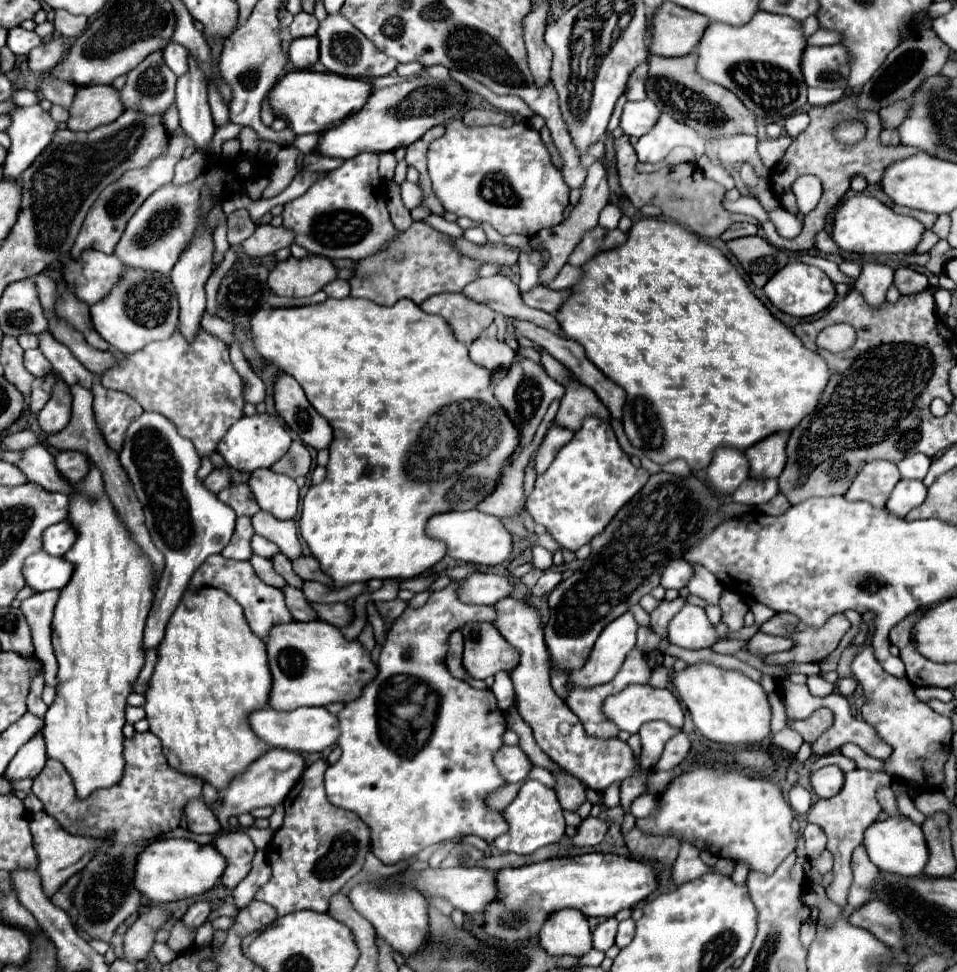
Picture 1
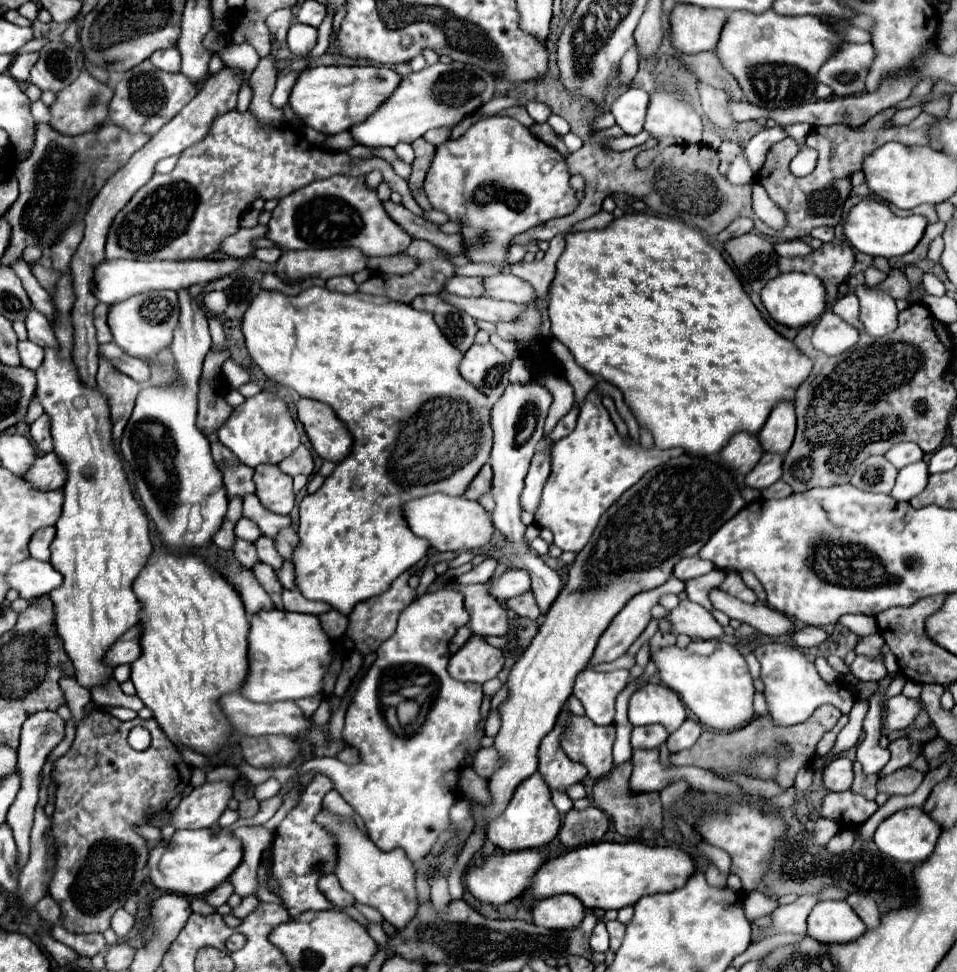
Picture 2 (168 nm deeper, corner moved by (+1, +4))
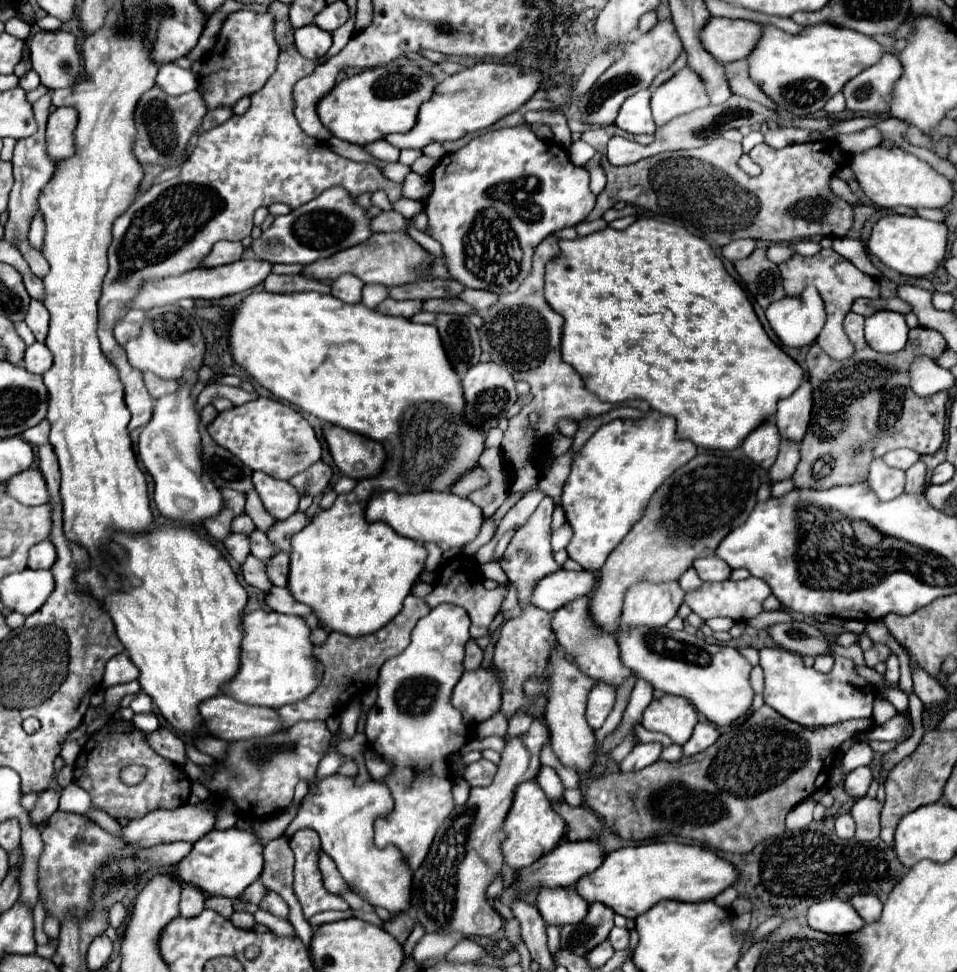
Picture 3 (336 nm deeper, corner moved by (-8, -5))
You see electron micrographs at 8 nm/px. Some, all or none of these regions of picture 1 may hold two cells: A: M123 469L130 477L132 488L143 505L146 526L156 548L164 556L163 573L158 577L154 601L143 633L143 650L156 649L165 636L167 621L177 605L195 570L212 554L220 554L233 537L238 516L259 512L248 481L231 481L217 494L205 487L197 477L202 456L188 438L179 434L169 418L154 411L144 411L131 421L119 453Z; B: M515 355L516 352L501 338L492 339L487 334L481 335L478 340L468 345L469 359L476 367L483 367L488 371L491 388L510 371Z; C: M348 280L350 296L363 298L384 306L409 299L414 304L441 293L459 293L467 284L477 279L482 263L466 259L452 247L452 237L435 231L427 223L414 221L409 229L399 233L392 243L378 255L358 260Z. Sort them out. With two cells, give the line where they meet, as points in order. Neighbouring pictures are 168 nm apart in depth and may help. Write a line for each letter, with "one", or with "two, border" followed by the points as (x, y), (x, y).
A: two, border (217, 494), (227, 504), (237, 516)
B: one
C: one

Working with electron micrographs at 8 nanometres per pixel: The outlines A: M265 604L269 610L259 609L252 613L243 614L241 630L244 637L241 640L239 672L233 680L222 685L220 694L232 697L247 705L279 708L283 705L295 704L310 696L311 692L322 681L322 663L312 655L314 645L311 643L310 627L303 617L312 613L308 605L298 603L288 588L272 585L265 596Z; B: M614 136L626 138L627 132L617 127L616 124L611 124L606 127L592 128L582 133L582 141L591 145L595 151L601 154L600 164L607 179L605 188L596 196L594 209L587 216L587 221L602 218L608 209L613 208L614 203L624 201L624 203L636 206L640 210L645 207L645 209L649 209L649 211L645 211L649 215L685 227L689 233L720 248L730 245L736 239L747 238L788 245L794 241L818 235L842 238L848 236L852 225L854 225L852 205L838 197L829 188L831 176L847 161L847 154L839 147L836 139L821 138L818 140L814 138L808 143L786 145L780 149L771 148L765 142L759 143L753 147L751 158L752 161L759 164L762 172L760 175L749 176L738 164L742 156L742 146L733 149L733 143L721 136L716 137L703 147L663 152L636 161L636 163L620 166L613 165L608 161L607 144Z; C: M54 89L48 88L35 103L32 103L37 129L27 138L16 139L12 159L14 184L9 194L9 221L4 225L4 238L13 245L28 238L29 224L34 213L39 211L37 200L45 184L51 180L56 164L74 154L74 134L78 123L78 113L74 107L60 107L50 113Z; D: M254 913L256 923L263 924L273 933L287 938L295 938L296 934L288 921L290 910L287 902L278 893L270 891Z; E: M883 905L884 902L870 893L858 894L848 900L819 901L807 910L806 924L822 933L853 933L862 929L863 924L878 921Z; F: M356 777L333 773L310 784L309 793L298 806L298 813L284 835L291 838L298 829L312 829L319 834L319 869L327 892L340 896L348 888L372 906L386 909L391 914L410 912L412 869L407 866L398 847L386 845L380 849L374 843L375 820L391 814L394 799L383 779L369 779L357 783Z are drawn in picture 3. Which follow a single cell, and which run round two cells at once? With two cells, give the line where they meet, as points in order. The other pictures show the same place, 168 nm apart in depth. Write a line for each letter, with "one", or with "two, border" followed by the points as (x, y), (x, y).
A: two, border (269, 609), (276, 612), (295, 614), (302, 618)
B: one
C: two, border (50, 113), (45, 126), (45, 153), (55, 164)
D: two, border (259, 908), (268, 910), (276, 916), (287, 920)
E: two, border (848, 900), (854, 911), (865, 923)
F: two, border (321, 850), (336, 864), (336, 869), (348, 887)

